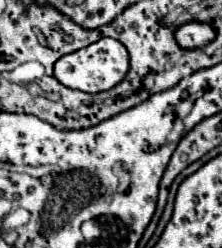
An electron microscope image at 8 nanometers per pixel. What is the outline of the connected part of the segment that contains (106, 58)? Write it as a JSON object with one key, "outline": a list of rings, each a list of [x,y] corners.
{"outline":[[[102,37],[98,43],[92,43],[76,53],[64,55],[54,65],[54,75],[62,85],[90,94],[116,87],[122,81],[122,77],[126,77],[126,73],[128,73],[128,51],[120,41],[110,37]]]}

